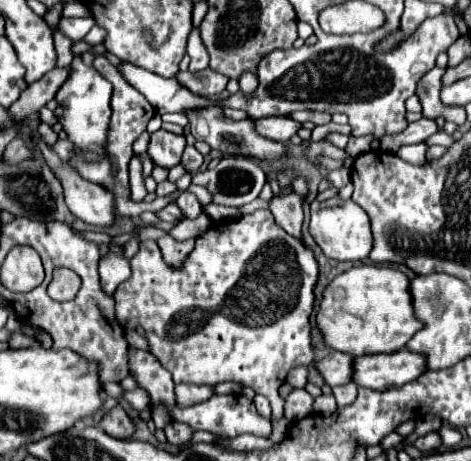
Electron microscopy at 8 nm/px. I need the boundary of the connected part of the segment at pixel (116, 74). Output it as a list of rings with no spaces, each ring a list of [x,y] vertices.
[[[97,55],[93,59],[93,67],[113,85],[113,97],[111,97],[111,107],[113,107],[113,117],[111,117],[111,129],[107,135],[107,159],[99,161],[99,163],[83,163],[81,159],[77,161],[77,173],[93,183],[99,183],[103,187],[107,187],[109,191],[115,193],[115,203],[117,203],[117,215],[121,217],[133,217],[133,215],[141,215],[145,211],[157,212],[163,209],[167,203],[173,203],[173,199],[169,197],[157,197],[154,201],[135,202],[129,199],[129,177],[127,177],[127,165],[129,159],[133,157],[133,141],[145,131],[147,121],[155,115],[155,109],[149,105],[149,101],[137,93],[137,89],[133,89],[125,77],[121,77],[121,71],[117,67],[113,67],[105,55]]]

